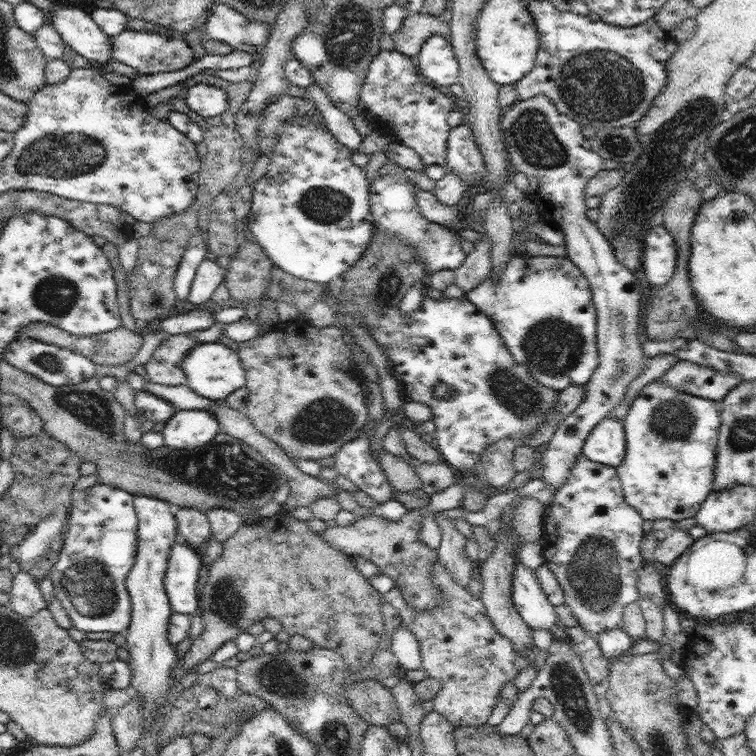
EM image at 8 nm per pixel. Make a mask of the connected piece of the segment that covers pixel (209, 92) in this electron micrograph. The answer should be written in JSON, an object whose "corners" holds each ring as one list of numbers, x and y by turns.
{"corners":[[196,84,187,88,185,100,195,113,206,117,222,115,227,108,226,91,210,84]]}

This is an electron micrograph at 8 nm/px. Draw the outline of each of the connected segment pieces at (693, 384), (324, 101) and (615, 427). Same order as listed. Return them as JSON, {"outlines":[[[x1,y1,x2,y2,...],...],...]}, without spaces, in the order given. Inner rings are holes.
{"outlines":[[[688,360,676,361,676,364,658,379,668,383,670,387,713,401,722,400,730,389,743,381,734,371,722,372]],[[312,84,306,91,317,110,324,117,323,121,326,122,327,129,332,132,332,135,342,144,345,144,353,153,358,153,358,148,360,148,364,136,357,132,349,116,344,115,330,103,330,98,326,96,326,93,319,85]],[[610,416,602,419,585,440,583,454,597,463,618,467,626,455,623,421]]]}

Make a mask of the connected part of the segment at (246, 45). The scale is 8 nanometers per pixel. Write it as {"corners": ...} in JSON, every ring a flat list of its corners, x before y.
{"corners":[[216,1,208,13,204,38,226,43,233,50,250,54,262,53,270,36,270,28,262,22,250,22,242,13]]}

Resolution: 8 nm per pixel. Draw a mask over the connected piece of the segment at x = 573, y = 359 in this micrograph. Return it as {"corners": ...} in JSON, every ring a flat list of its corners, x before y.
{"corners":[[568,255,513,256,508,260,506,268,500,272,498,280,488,275,481,284,467,291,466,298,493,322,514,360,518,364,524,364,530,376,546,388,561,391,571,386,583,386,598,368,596,306,592,300,588,279]]}

